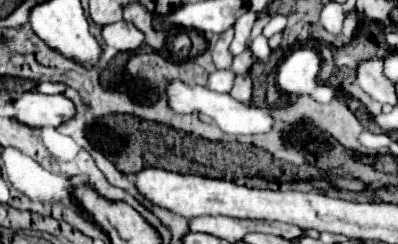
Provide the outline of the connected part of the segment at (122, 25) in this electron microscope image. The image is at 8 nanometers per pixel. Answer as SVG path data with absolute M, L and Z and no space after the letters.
M125 20L103 26L101 36L103 36L105 44L109 48L115 48L117 52L137 50L139 46L145 44L145 36L131 22L125 22Z

